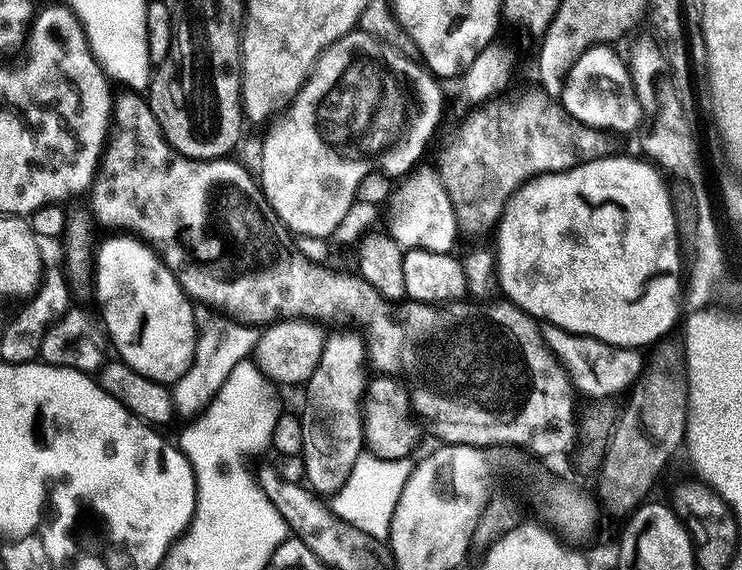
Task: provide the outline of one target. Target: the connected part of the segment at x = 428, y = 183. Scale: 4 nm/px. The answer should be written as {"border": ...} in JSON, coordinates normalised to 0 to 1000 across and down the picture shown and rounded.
{"border":[[[562,293],[549,304],[524,342],[520,353],[520,367],[523,365],[520,405],[546,439],[567,435],[581,442],[608,444],[609,433],[615,428],[615,414],[617,416],[615,377],[592,309],[581,293],[571,293]]]}

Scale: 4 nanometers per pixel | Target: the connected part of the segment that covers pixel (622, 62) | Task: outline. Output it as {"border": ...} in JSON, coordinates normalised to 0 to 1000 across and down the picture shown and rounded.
{"border":[[[829,82],[791,84],[760,139],[760,156],[752,174],[768,202],[790,221],[813,225],[821,235],[852,232],[865,207],[865,195],[842,100],[837,93],[834,98],[825,84]]]}

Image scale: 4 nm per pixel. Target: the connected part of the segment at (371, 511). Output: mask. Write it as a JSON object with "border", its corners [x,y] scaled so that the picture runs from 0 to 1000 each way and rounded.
{"border":[[[487,796],[477,811],[477,833],[466,839],[464,851],[454,863],[449,863],[445,872],[447,900],[462,909],[472,923],[495,935],[505,949],[522,949],[526,916],[531,902],[531,888],[542,867],[542,853],[550,844],[550,835],[555,830],[557,819],[557,809],[550,804],[542,807],[512,807],[500,796]]]}

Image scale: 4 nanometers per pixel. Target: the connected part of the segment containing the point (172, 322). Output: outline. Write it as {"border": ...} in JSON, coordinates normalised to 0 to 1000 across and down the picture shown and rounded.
{"border":[[[151,411],[147,421],[133,423],[127,442],[127,528],[135,539],[140,575],[156,609],[155,623],[174,639],[186,656],[228,677],[237,672],[259,639],[267,595],[260,528],[245,509],[230,475],[193,426],[167,411]]]}

